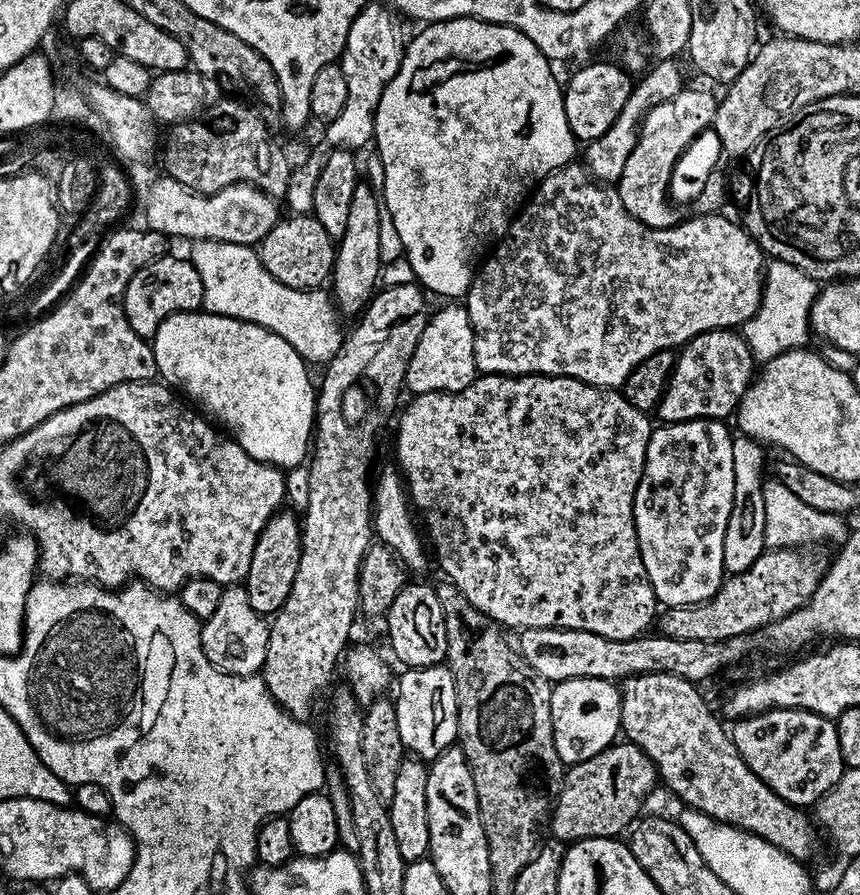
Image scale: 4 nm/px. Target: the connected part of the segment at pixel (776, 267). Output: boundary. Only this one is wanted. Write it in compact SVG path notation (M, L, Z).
M773 259L767 265L764 294L758 310L742 325L744 341L750 346L757 361L767 362L778 354L807 345L812 306L816 303L817 291L817 281L806 276L802 270L778 259Z

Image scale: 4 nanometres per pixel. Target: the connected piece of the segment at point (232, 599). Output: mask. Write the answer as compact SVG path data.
M228 586L218 598L218 610L200 626L200 641L208 663L226 676L255 676L266 662L269 621L250 606L250 598L242 586Z

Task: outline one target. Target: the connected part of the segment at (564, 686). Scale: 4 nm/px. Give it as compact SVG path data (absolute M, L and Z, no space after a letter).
M598 678L561 680L553 687L554 746L565 765L571 766L590 758L617 739L621 731L620 694L621 689L613 681Z

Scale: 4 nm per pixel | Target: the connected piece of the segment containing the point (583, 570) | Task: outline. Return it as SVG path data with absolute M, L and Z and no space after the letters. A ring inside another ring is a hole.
M491 374L481 375L472 381L470 386L466 386L461 392L422 392L411 397L412 401L399 413L400 421L396 424L396 464L401 477L405 480L406 491L415 515L419 523L424 523L423 531L426 533L427 543L430 545L431 555L440 563L440 568L445 572L447 579L482 614L486 614L490 619L495 620L497 624L505 629L519 630L522 628L569 628L570 630L582 630L583 632L593 632L599 636L605 636L611 640L629 640L635 636L645 635L652 624L652 619L656 616L658 609L658 597L650 586L650 578L646 574L646 566L642 566L642 554L638 550L638 538L636 537L636 527L634 526L634 494L638 490L638 482L642 478L643 464L646 462L647 442L654 429L653 422L648 421L649 417L645 413L638 411L630 402L626 402L623 391L614 388L596 388L593 384L587 384L581 380L575 380L569 376L542 376L533 374L531 376L494 376Z

